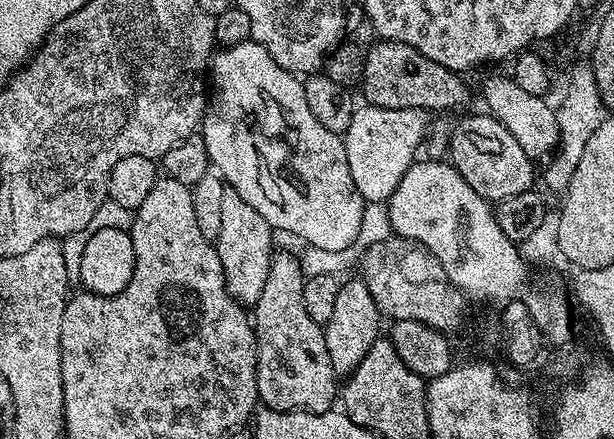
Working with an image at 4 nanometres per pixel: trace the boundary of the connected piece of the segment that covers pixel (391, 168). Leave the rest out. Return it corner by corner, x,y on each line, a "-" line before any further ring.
363,105
353,109
350,126
342,136
346,158
351,179
361,198
370,204
382,204
392,197
402,176
415,161
414,154
422,142
424,132
415,111

